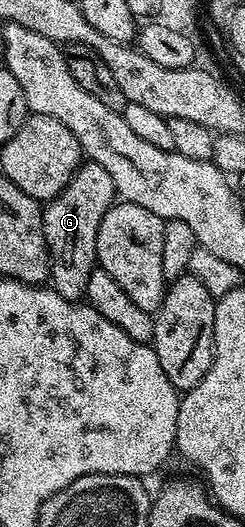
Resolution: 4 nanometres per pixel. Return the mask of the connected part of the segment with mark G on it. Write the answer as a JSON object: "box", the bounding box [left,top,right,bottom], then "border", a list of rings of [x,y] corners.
{"box":[43,160,117,301],"border":[[[85,160],[61,193],[43,206],[44,238],[52,264],[50,285],[62,299],[79,301],[84,297],[86,283],[90,283],[90,275],[98,267],[98,223],[102,223],[102,215],[106,215],[117,197],[114,179],[110,179],[109,173],[98,167],[98,163]]]}

